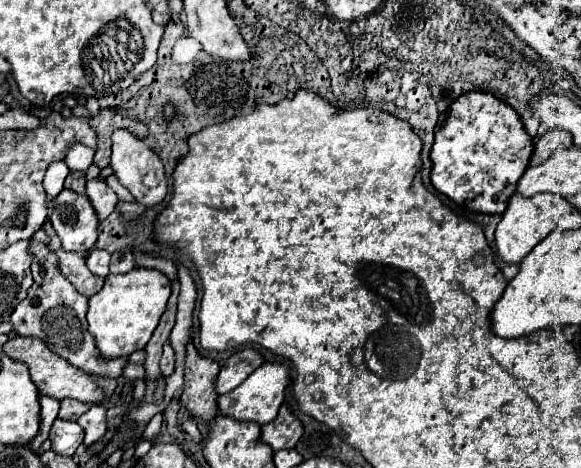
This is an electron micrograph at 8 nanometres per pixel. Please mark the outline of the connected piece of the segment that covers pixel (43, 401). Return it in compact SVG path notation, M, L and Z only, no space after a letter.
M40 396L40 430L36 434L36 438L32 440L32 446L38 448L46 438L48 438L48 430L52 428L52 422L58 416L58 400L50 398L50 396Z

